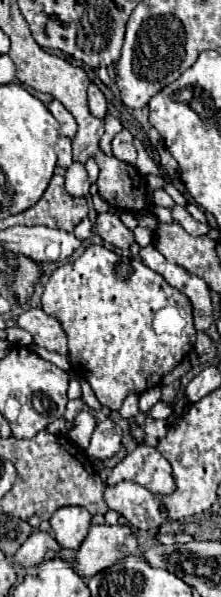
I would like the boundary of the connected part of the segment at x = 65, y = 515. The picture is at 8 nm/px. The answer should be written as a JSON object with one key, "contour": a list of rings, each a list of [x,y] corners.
{"contour":[[[65,506],[51,516],[51,526],[55,540],[63,548],[77,550],[89,532],[91,514],[81,506]]]}

